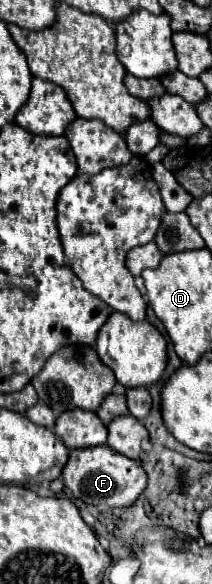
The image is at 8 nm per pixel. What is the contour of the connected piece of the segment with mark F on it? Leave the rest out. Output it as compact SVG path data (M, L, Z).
M108 445L70 451L70 459L62 471L62 479L76 499L92 505L120 507L120 509L134 505L134 501L142 495L142 491L148 485L146 471L140 467L140 463L112 451Z

